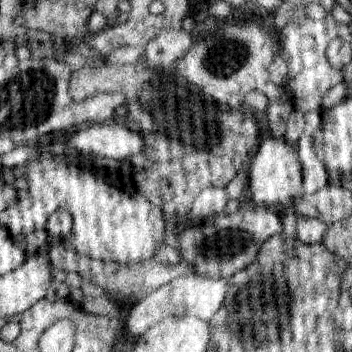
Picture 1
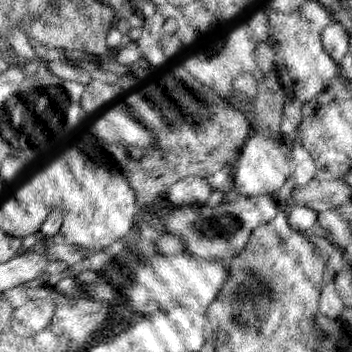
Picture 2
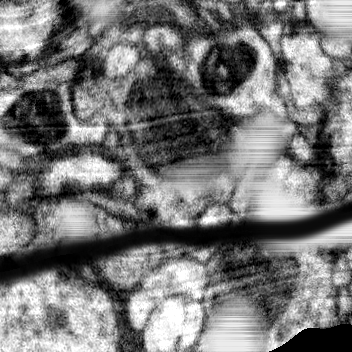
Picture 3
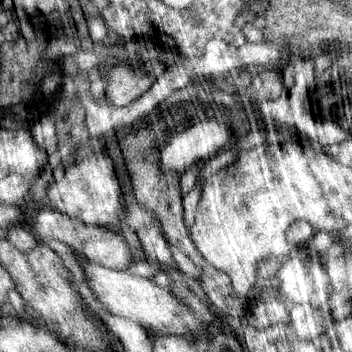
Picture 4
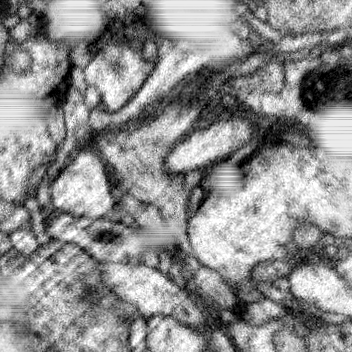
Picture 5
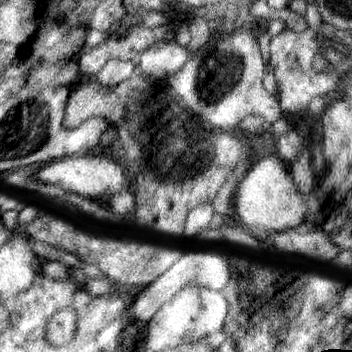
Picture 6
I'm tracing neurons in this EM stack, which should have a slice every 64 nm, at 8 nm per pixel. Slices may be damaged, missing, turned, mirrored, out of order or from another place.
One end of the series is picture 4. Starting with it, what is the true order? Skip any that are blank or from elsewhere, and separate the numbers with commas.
4, 5, 2, 1, 6, 3

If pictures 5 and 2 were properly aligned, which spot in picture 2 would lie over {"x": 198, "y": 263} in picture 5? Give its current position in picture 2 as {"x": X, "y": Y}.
{"x": 124, "y": 236}

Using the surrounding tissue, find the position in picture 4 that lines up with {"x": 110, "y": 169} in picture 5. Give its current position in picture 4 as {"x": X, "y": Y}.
{"x": 109, "y": 167}

